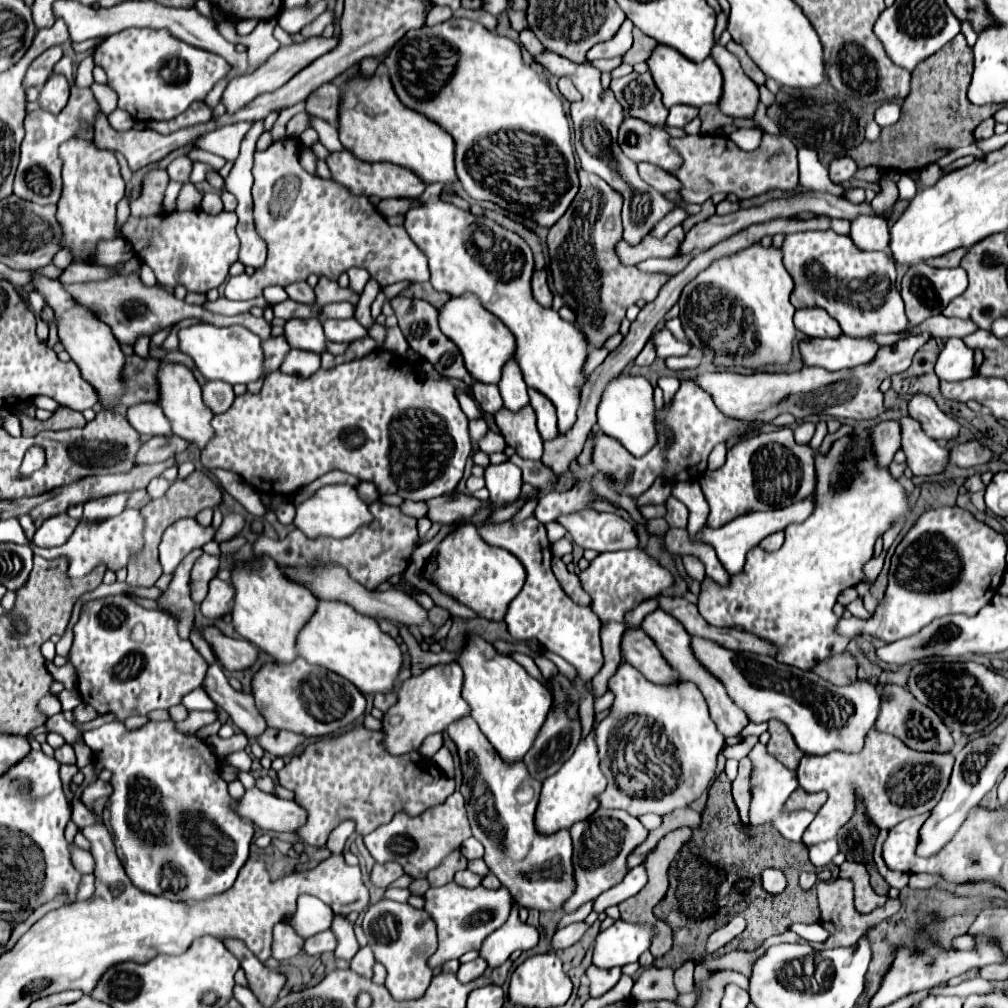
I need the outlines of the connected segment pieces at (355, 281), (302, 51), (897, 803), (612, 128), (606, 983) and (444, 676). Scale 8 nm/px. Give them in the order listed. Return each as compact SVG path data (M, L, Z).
M352 267L352 269L348 269L348 275L350 275L350 287L356 289L358 293L364 289L366 281L370 279L368 269L362 269L362 267Z
M310 37L308 41L304 41L304 43L296 43L296 45L292 45L292 47L280 47L274 55L270 55L268 57L268 61L262 65L262 67L258 67L254 73L250 73L250 75L242 75L242 77L234 77L230 83L228 83L228 87L226 87L226 91L224 91L224 95L222 95L222 103L224 103L224 107L226 107L226 113L228 115L234 115L236 111L240 111L242 107L246 107L250 101L254 101L258 95L262 95L262 93L272 93L272 91L276 91L276 89L280 89L286 81L290 81L300 69L304 69L304 65L310 65L316 57L320 57L320 55L324 55L324 53L328 53L330 49L334 49L336 47L336 41L338 39L324 39L324 37Z
M876 729L868 733L862 753L828 753L828 755L804 755L798 767L798 783L808 793L828 793L828 801L816 813L816 819L804 831L802 841L810 845L836 839L838 831L854 817L858 801L866 805L868 819L878 829L892 829L900 821L928 813L940 801L954 765L952 753L916 753L908 749L900 739L884 735Z
M542 53L540 57L534 57L538 63L542 63L552 75L564 75L574 81L576 89L582 93L582 100L571 103L569 117L572 119L574 129L574 149L580 159L580 167L588 173L596 173L602 177L610 187L614 187L624 197L624 209L622 209L622 221L624 221L624 241L630 245L640 243L642 237L650 233L650 229L668 213L674 209L674 203L666 199L662 193L658 193L652 185L648 185L636 169L636 163L628 159L620 145L618 145L618 127L624 123L624 109L616 101L614 93L606 89L600 83L600 71L592 65L578 65L568 61L566 57L560 57L556 53Z
M590 965L588 971L586 971L588 979L590 979L590 995L592 997L600 997L604 995L606 991L610 991L618 979L620 979L620 967L612 967L612 969L600 969L600 967L594 967Z
M458 663L434 665L422 671L420 675L406 679L396 693L398 695L396 705L388 709L382 721L384 733L386 733L386 745L390 753L404 755L404 753L416 751L428 735L446 731L450 723L456 723L468 717L470 709L462 699L462 683L464 683L464 671Z

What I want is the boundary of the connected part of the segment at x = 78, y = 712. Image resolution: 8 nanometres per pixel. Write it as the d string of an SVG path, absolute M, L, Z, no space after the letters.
M80 703L80 705L74 709L74 715L76 715L78 723L88 723L88 721L94 721L94 719L98 717L98 713L96 713L92 707L88 707L86 703Z

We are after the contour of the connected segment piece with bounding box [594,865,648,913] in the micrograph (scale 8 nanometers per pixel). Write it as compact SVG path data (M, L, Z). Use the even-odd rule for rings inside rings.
M638 865L634 869L630 869L624 877L622 883L618 883L616 887L604 891L596 901L594 901L594 911L602 913L604 909L608 909L610 905L618 905L630 897L634 897L636 893L640 893L644 889L644 885L648 883L648 873L646 873L646 865Z

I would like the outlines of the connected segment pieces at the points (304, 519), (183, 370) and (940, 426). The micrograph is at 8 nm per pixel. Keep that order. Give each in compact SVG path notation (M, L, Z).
M326 485L316 491L314 497L308 501L300 503L296 507L296 517L294 525L304 531L308 537L334 537L334 539L344 539L356 533L362 525L370 525L374 521L368 505L360 499L356 487L350 485Z
M160 363L160 407L164 409L164 415L172 421L172 431L178 437L184 437L188 443L196 445L200 451L206 449L206 445L216 437L216 431L212 429L210 421L214 417L212 409L202 399L202 387L198 385L196 377L186 365L168 365Z
M916 395L908 403L910 417L916 419L924 433L936 441L956 441L960 435L960 423L952 417L948 417L944 411L938 409L938 405L932 401L932 397Z

